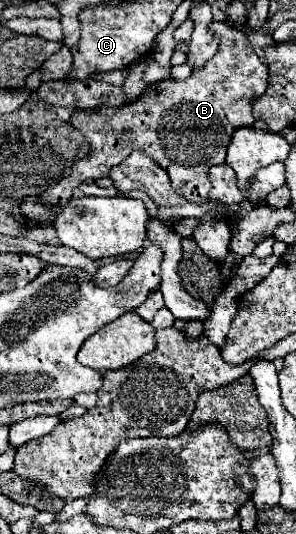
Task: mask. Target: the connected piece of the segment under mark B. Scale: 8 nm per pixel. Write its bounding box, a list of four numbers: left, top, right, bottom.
[39,20,267,204]

